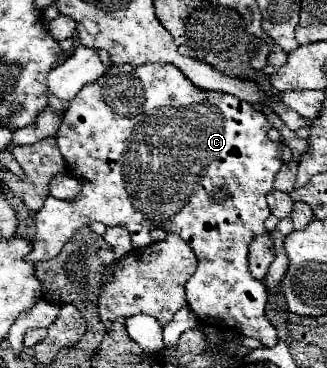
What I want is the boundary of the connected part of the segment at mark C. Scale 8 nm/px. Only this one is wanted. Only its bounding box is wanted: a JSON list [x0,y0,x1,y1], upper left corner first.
[28,64,284,348]

